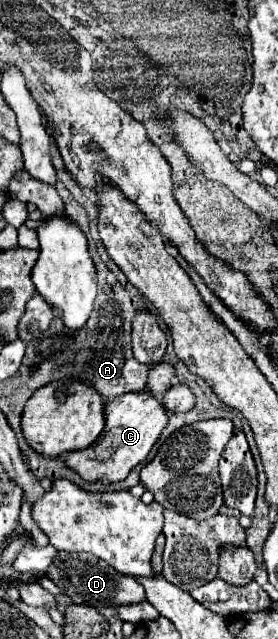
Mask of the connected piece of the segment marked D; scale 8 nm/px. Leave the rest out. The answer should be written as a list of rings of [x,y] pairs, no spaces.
[[[64,550],[58,552],[56,560],[48,566],[46,576],[56,582],[56,586],[72,598],[74,604],[84,604],[92,608],[104,606],[120,606],[120,604],[136,604],[144,600],[144,588],[136,582],[136,578],[128,578],[124,574],[116,574],[104,560],[92,554],[68,554]]]

